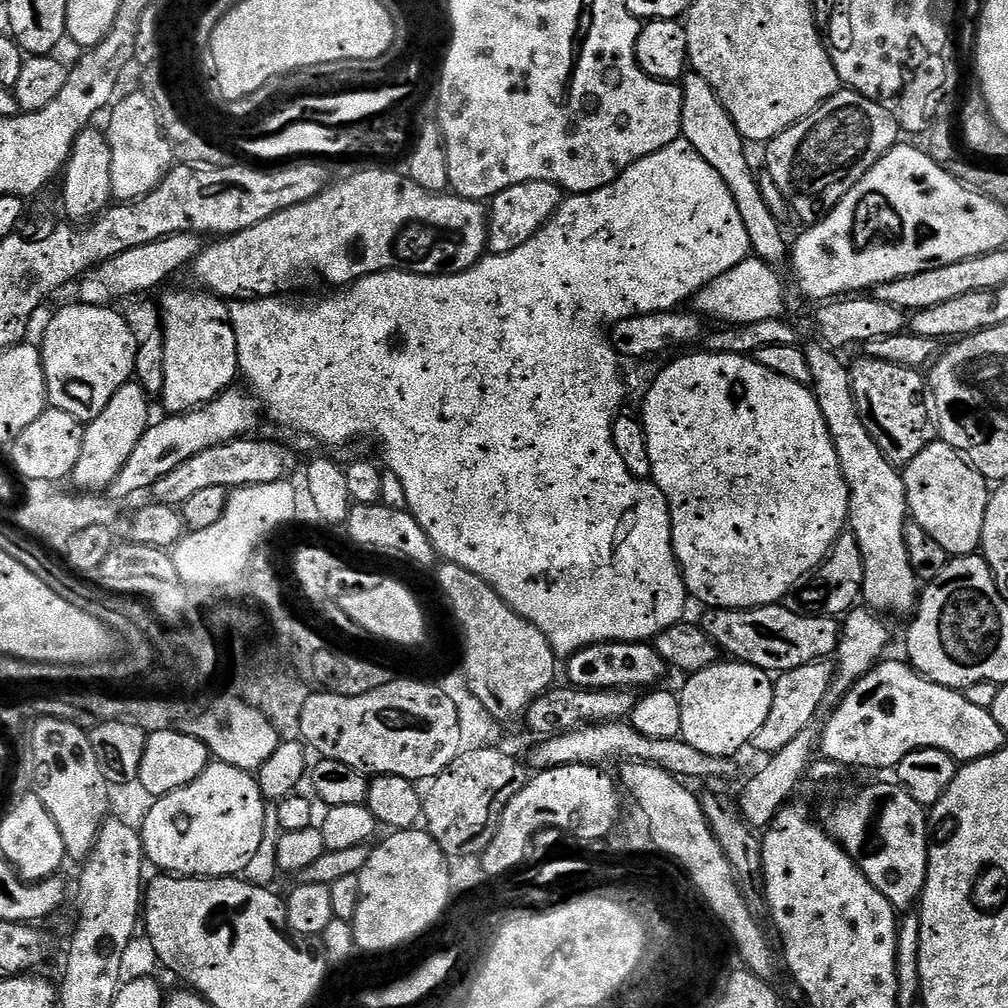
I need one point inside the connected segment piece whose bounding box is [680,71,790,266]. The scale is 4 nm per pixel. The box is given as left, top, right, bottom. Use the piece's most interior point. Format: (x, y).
(706, 124)

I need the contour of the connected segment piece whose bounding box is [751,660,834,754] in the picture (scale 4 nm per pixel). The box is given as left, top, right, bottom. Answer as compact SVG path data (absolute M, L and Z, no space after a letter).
M815 660L813 664L798 666L789 672L781 672L775 677L774 706L770 706L770 718L758 730L758 734L752 740L751 747L757 748L763 754L771 754L782 750L782 746L790 746L802 730L813 727L816 715L820 708L825 707L824 699L828 693L828 687L832 685L834 668L828 660Z

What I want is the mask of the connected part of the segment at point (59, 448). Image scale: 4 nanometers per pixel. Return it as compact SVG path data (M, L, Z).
M51 406L44 409L43 414L34 418L22 434L12 441L12 464L25 476L25 481L59 480L67 481L71 477L74 466L78 462L78 454L82 454L85 425L74 414L66 414L66 410L58 410Z

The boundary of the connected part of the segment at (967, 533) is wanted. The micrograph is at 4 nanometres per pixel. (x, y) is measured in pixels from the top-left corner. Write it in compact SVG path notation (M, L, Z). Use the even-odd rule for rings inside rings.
M933 442L907 464L902 475L914 523L937 540L949 557L973 555L981 547L990 499L990 484L982 473L949 444Z

